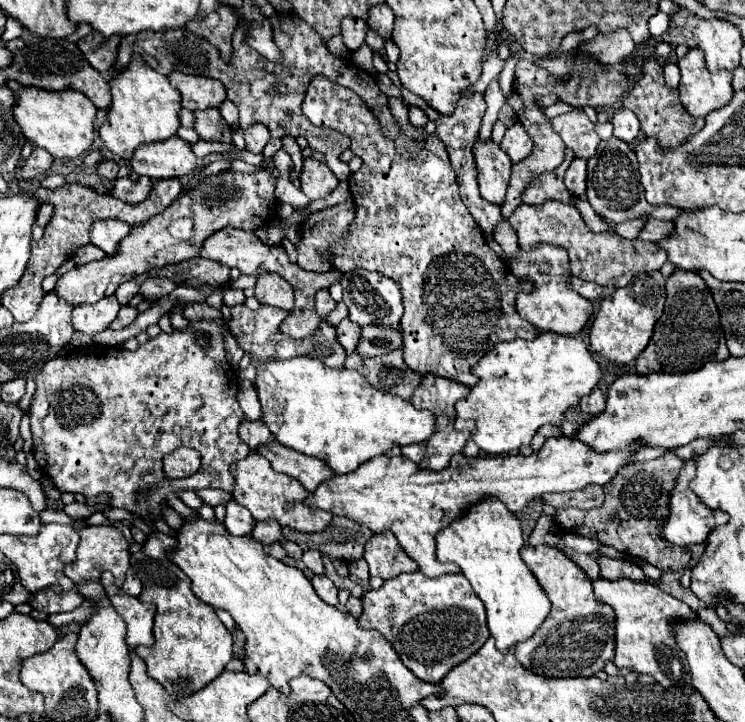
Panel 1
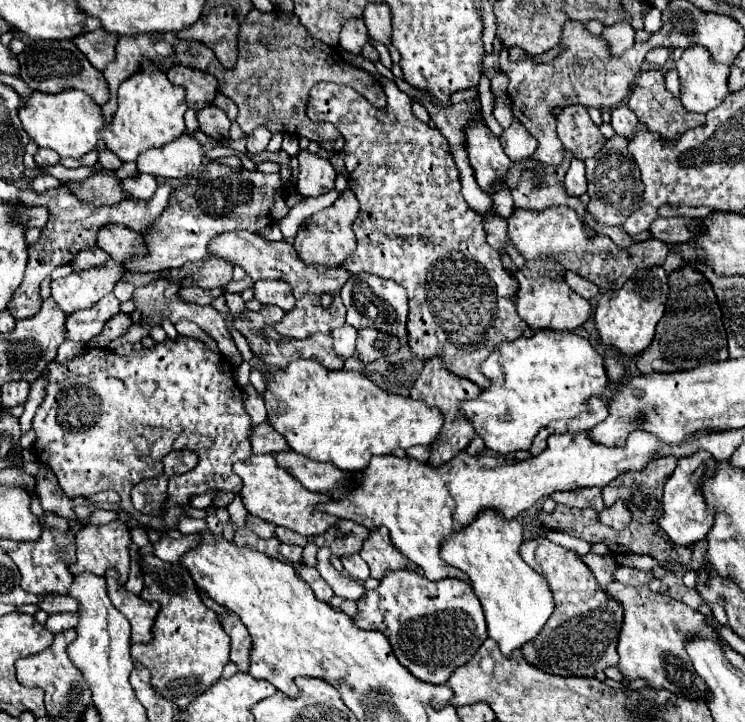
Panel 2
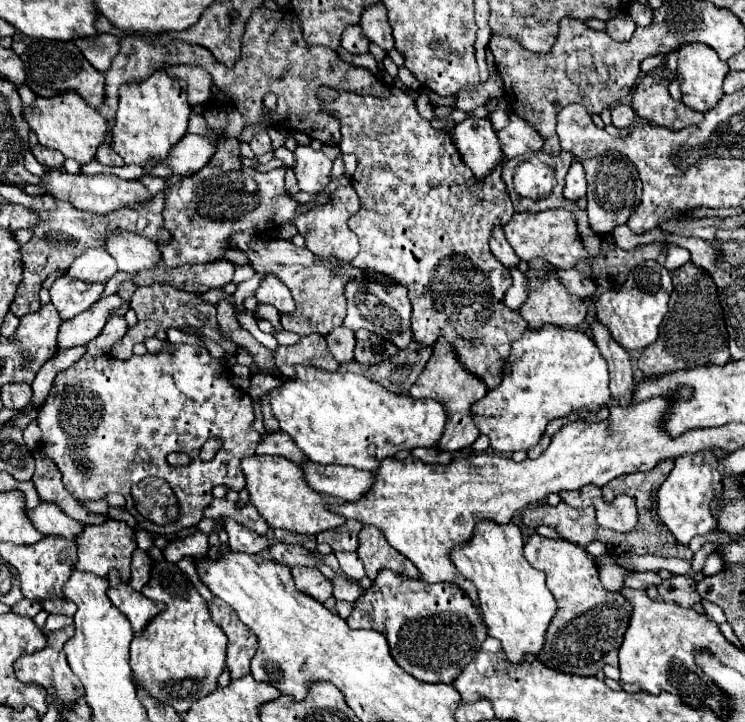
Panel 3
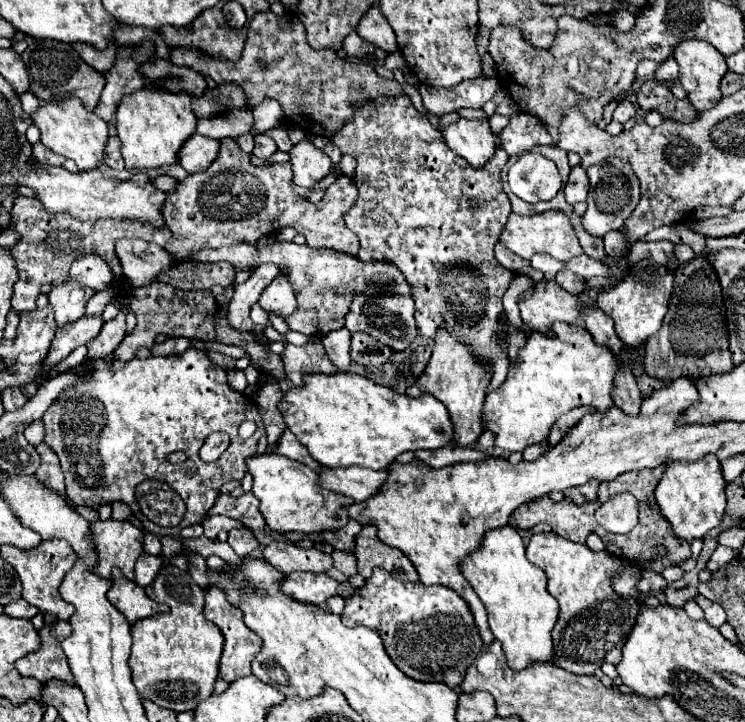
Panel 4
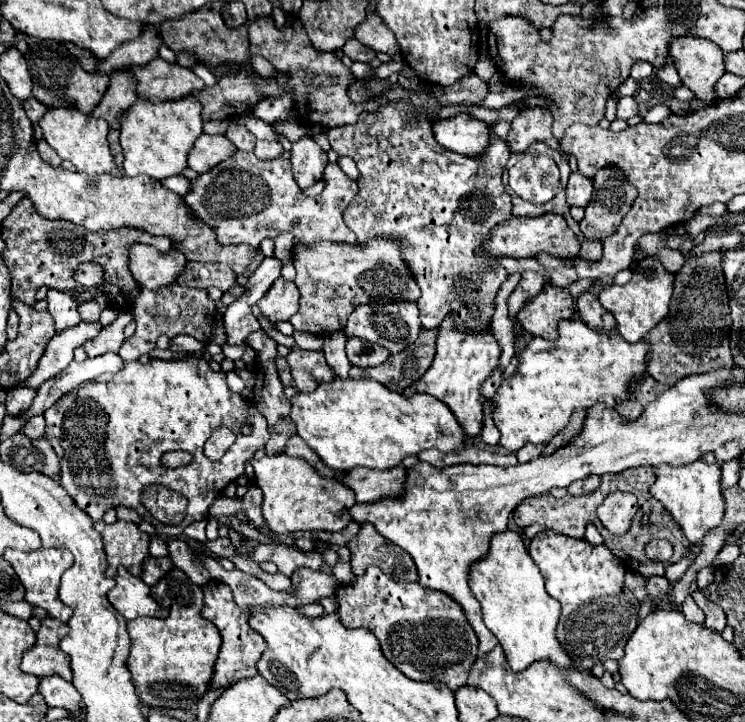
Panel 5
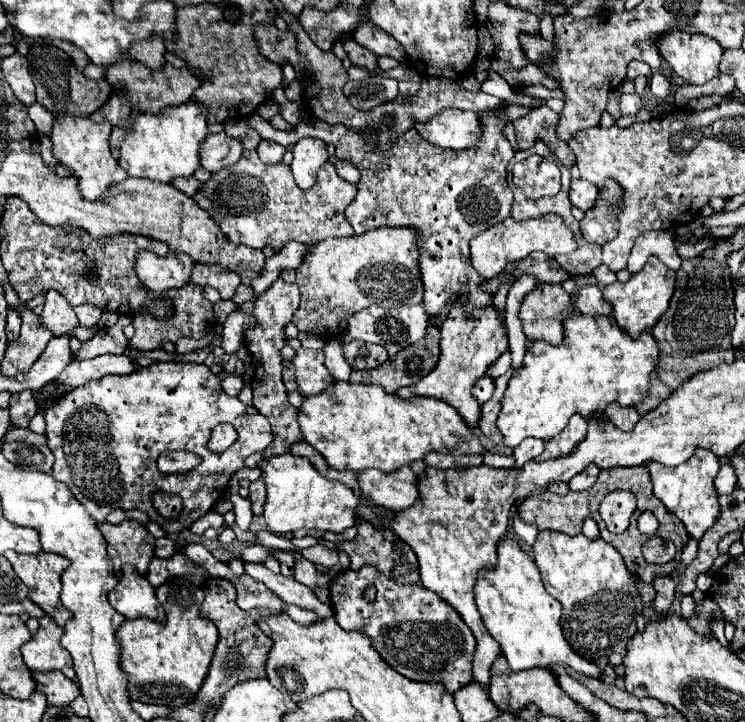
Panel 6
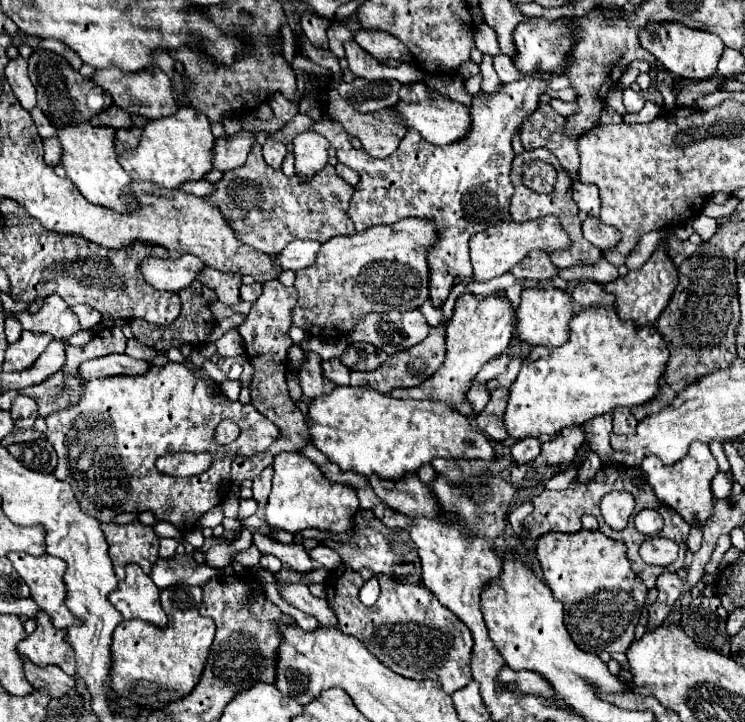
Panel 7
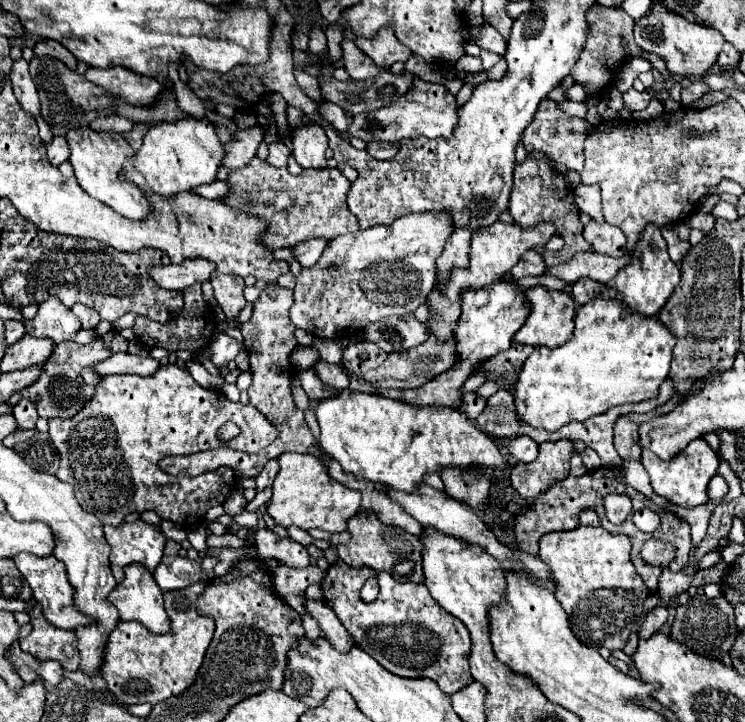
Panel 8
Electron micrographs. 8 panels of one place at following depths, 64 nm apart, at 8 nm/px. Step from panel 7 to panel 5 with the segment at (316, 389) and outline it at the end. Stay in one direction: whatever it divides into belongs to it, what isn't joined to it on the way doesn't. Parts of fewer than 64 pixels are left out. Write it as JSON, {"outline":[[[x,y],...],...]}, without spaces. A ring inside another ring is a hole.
{"outline":[[[293,347],[286,360],[292,368],[294,386],[300,392],[314,392],[318,388],[318,384],[334,380],[332,368],[328,368],[322,350],[312,352],[312,350]]]}

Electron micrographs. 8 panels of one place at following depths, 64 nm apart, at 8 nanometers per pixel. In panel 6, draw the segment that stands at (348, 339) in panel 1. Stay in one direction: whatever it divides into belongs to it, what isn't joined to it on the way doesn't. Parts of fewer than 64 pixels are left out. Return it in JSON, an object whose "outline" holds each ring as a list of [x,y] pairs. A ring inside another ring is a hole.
{"outline":[[[328,340],[326,348],[324,348],[324,354],[326,354],[324,366],[328,368],[330,376],[334,380],[344,380],[346,382],[350,378],[352,368],[344,360],[344,354],[342,354],[342,348],[340,348],[340,340]]]}

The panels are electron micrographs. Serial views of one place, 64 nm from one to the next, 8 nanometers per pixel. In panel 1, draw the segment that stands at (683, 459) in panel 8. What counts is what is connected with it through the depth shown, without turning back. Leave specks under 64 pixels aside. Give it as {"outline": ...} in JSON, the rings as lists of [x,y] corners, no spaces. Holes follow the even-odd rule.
{"outline":[[[688,460],[684,462],[684,468],[680,470],[680,476],[676,478],[676,484],[670,492],[670,500],[668,500],[668,508],[670,508],[670,516],[662,528],[664,532],[664,538],[676,546],[692,546],[692,544],[698,544],[698,542],[706,542],[706,536],[708,532],[712,530],[712,526],[718,526],[718,524],[724,524],[728,522],[728,516],[722,512],[722,510],[712,510],[708,508],[690,488],[688,488],[688,482],[692,480],[694,476],[694,470],[696,470],[696,460]]]}

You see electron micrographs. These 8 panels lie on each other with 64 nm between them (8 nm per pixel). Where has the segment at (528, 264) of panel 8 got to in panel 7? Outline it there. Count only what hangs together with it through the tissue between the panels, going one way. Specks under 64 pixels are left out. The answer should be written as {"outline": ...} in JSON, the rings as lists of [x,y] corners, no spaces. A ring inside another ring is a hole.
{"outline":[[[532,250],[516,268],[510,270],[518,280],[522,278],[536,278],[536,280],[546,280],[550,276],[558,274],[558,268],[550,262],[548,254],[542,250]]]}

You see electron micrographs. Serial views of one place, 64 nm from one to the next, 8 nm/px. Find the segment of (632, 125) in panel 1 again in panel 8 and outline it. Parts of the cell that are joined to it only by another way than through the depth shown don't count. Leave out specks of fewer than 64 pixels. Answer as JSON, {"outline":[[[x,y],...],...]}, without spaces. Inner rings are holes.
{"outline":[[[628,90],[624,94],[624,104],[630,108],[630,110],[644,110],[648,104],[650,104],[652,96],[644,90],[644,92],[638,92],[638,90]]]}

